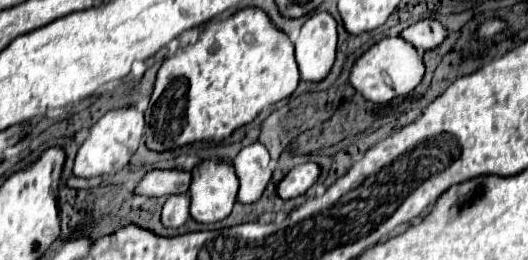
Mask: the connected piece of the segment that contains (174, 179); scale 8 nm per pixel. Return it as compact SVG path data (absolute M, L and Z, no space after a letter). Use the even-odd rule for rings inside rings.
M149 170L143 174L133 190L133 196L165 196L187 192L191 184L191 172L183 170Z

